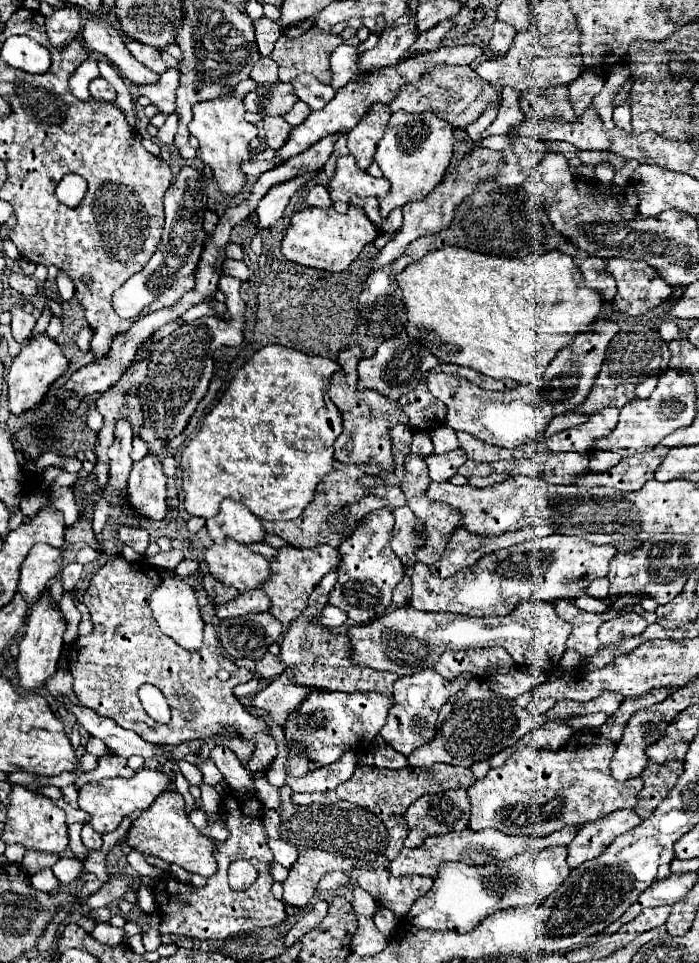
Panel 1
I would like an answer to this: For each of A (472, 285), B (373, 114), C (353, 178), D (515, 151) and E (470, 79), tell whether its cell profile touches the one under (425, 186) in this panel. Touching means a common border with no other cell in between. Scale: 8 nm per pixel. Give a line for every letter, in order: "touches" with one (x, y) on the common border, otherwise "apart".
A: apart
B: touches (381, 138)
C: touches (388, 189)
D: touches (427, 194)
E: touches (425, 111)

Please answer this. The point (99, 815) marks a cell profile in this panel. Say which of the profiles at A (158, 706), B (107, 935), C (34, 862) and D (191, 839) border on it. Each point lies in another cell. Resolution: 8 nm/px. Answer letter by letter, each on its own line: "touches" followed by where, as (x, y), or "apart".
A: apart
B: apart
C: apart
D: touches (153, 800)

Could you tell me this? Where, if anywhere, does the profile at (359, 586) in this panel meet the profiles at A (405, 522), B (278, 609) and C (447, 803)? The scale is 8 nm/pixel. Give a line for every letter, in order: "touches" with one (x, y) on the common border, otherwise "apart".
A: touches (393, 550)
B: touches (339, 558)
C: apart

